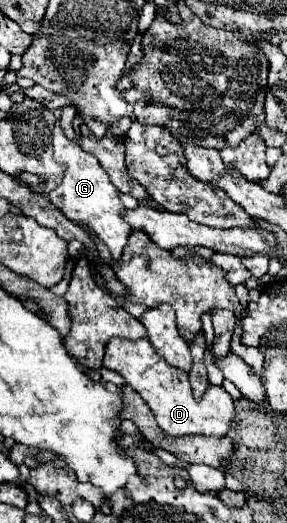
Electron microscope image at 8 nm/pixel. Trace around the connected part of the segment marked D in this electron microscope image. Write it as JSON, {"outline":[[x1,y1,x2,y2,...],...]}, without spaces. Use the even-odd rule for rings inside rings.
{"outline":[[112,339,106,345,104,355,104,367,120,373,128,385,132,385,134,391,140,393,140,397,148,403,152,409,158,427,166,431,168,435,226,435,232,419,234,419,234,401,232,397,222,389,212,385,200,401,194,399,192,387,188,381,188,375,172,365,166,363,162,355,156,353,152,343,148,339,142,341,122,341]]}

